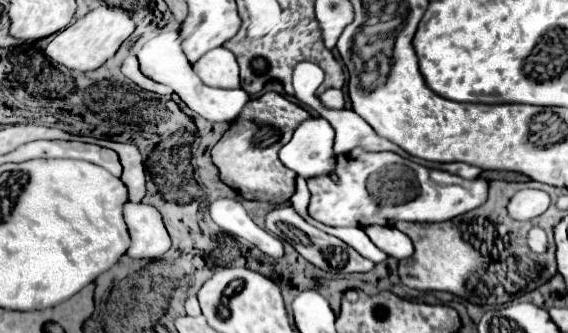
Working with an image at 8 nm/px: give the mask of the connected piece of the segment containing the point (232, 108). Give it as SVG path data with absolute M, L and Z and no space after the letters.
M163 33L163 35L153 37L151 41L147 41L141 47L141 51L137 53L137 59L139 59L141 71L147 77L171 87L189 109L193 109L195 113L199 113L201 117L205 117L209 121L233 121L241 113L243 105L251 99L243 89L213 89L213 87L201 83L201 79L193 73L187 57L181 49L177 33Z

